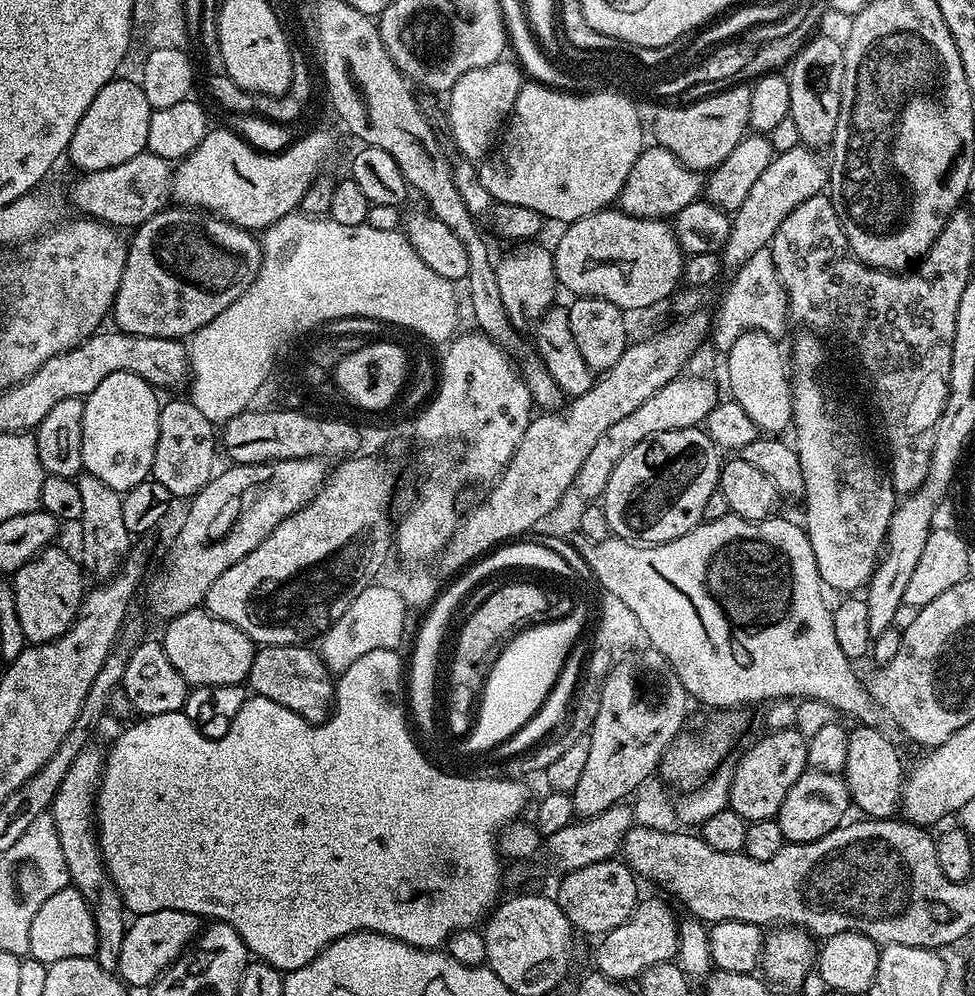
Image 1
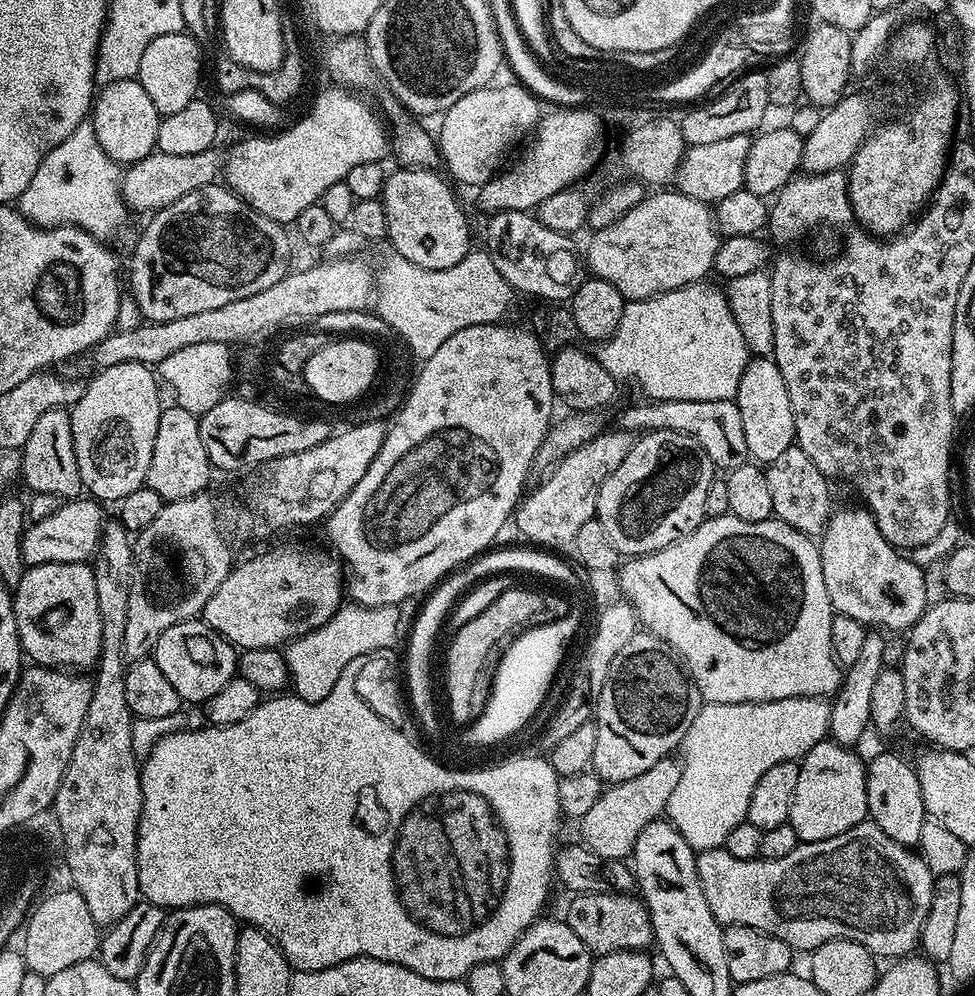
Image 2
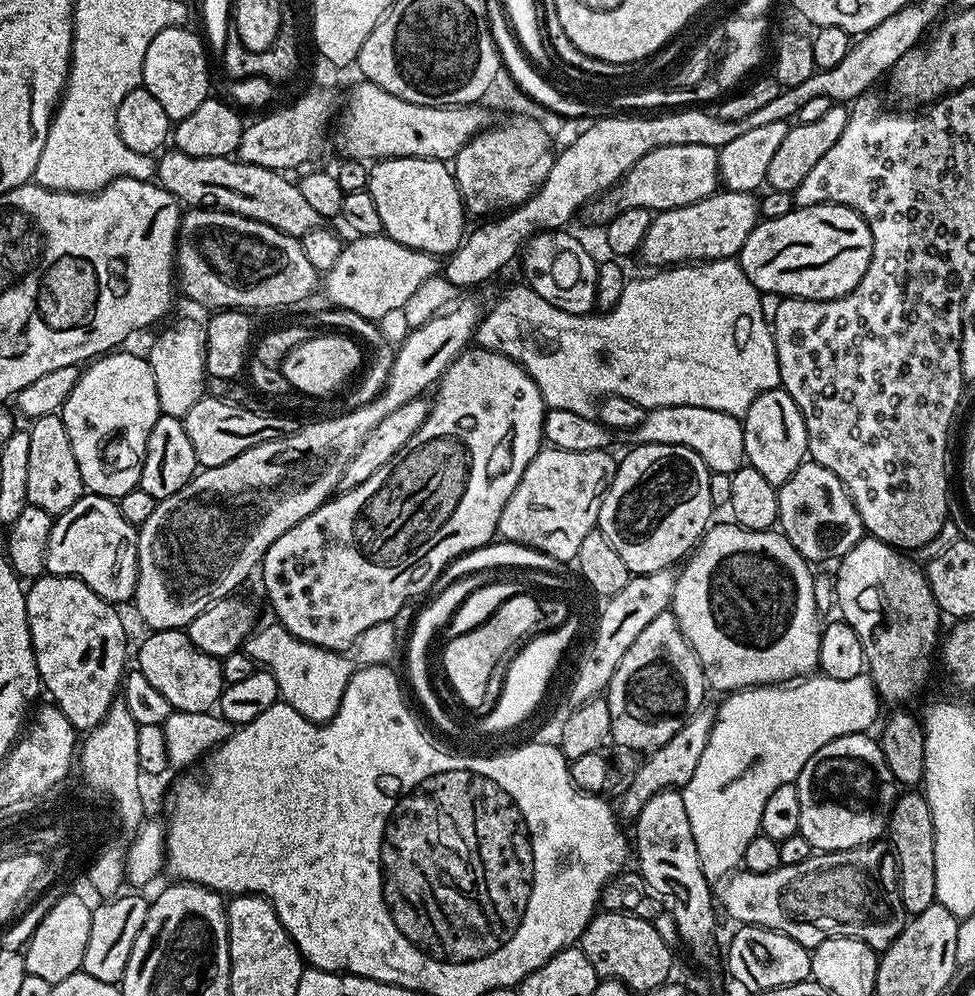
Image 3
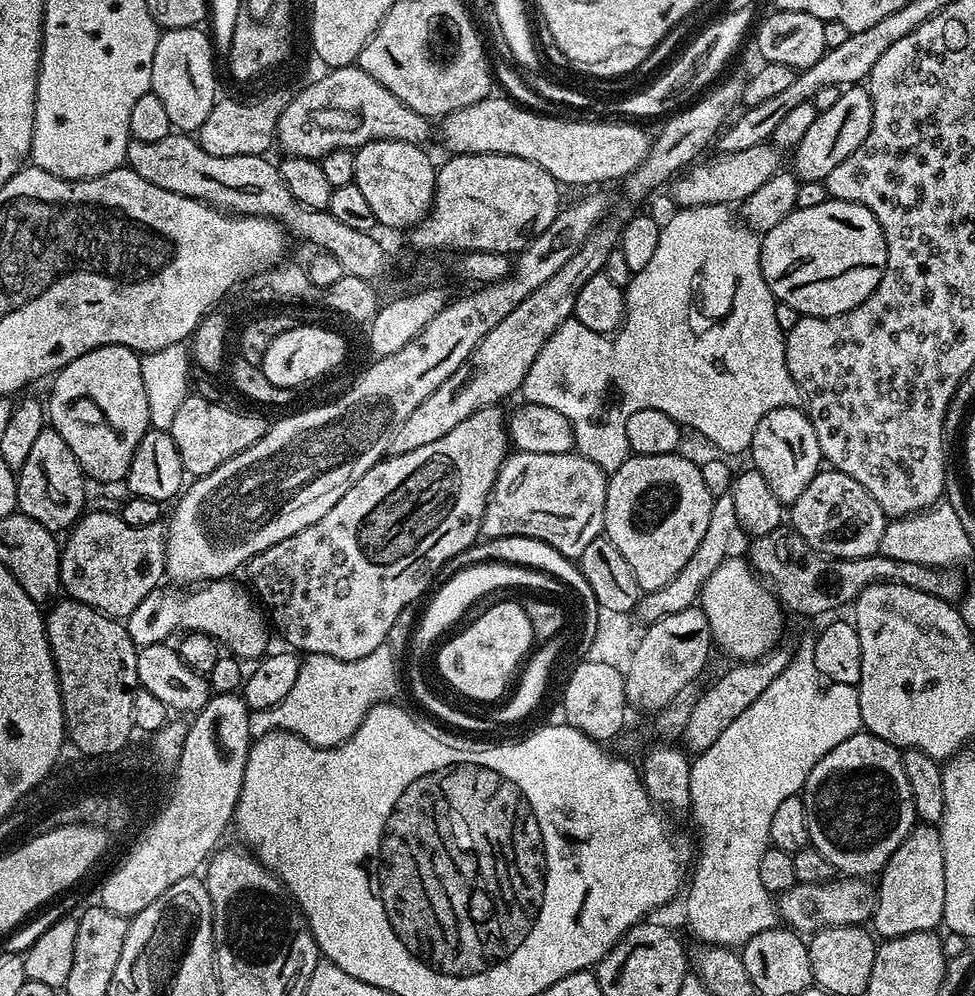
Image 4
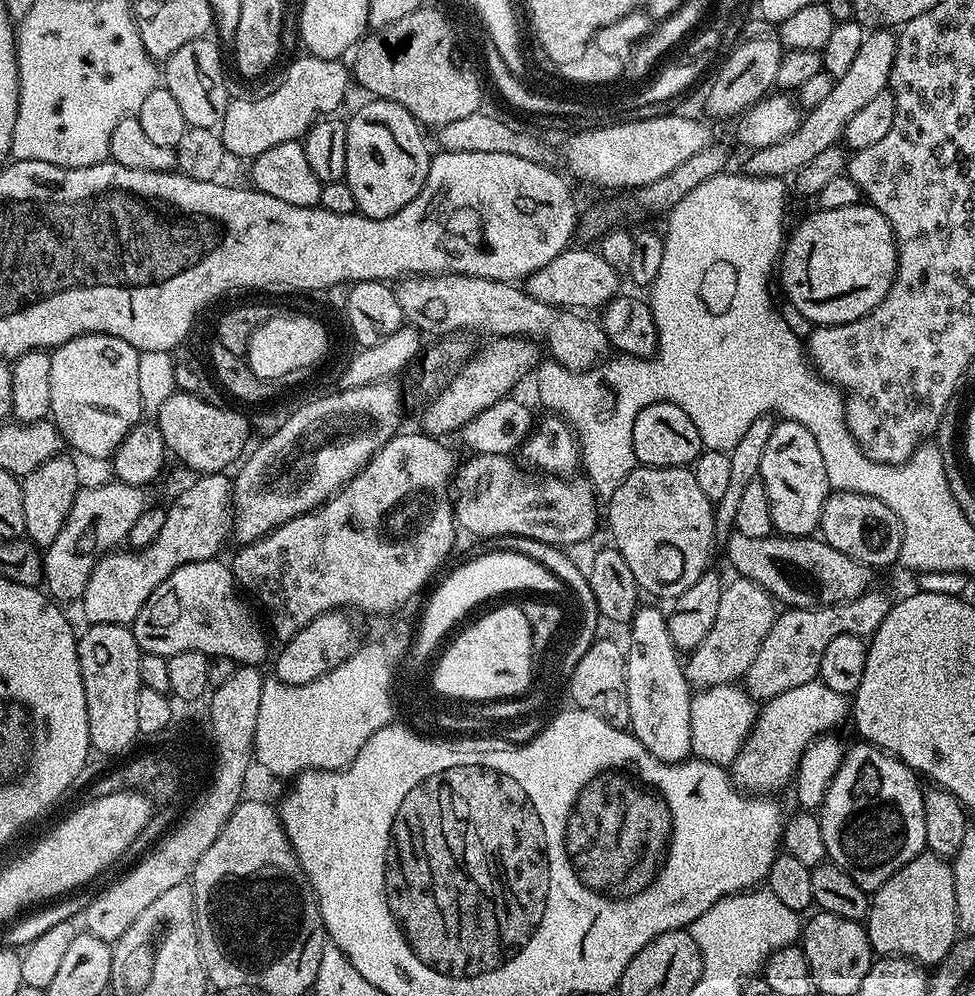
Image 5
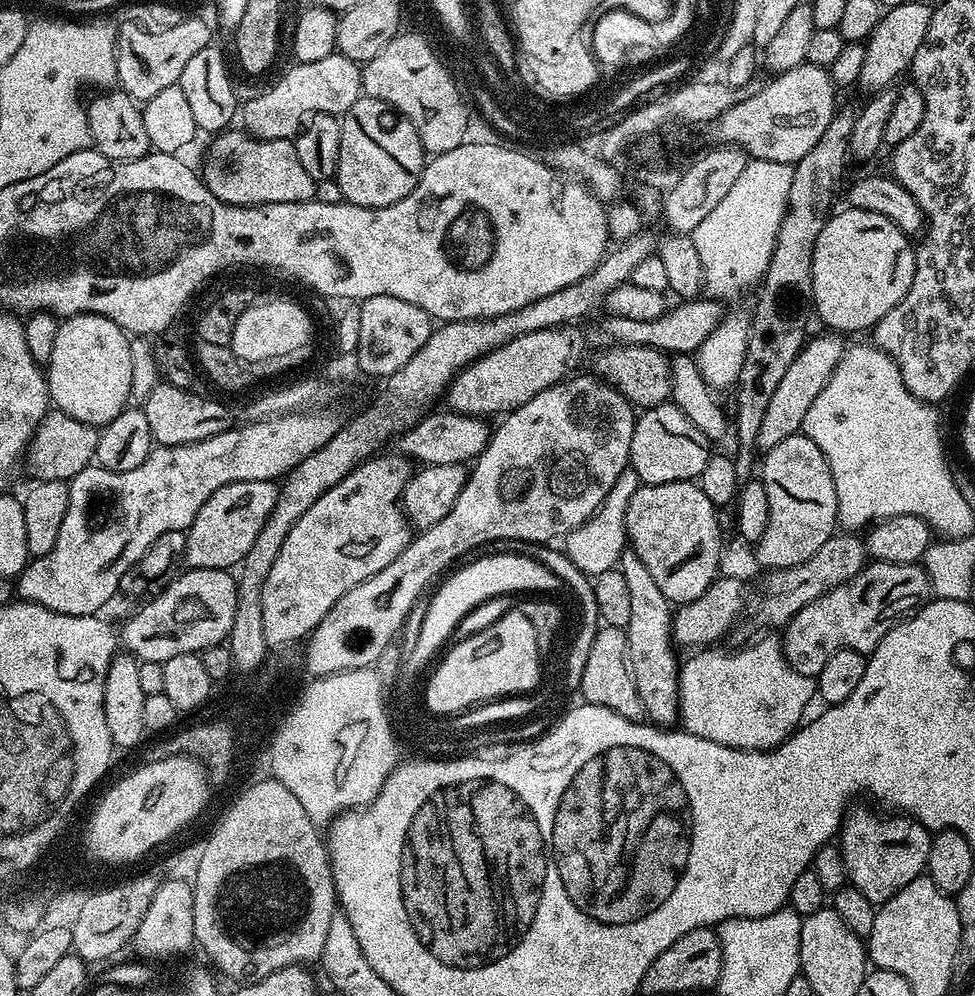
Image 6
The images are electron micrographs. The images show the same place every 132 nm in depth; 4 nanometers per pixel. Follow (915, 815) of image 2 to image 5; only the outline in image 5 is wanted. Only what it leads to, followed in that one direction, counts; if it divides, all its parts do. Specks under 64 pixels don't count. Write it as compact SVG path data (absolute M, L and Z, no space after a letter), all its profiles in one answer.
M921 854L903 864L881 888L871 893L866 927L873 953L881 957L902 956L916 961L921 966L939 964L942 958L946 958L952 943L958 939L956 895L951 863L943 856Z

